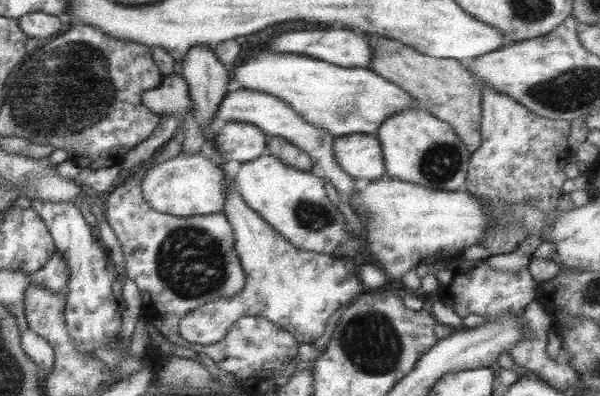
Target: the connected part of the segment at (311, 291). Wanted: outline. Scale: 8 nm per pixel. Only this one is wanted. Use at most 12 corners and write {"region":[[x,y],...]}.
{"region":[[221,159],[244,288],[192,309],[179,335],[223,342],[261,316],[301,343],[364,294],[343,257],[304,252],[248,207]]}

